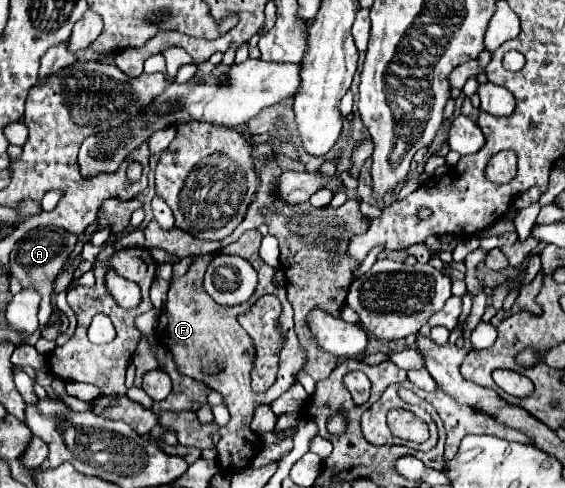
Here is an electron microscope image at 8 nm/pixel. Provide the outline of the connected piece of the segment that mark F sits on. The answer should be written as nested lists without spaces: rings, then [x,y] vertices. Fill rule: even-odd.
[[[249,230],[245,232],[237,242],[229,244],[225,248],[225,254],[241,254],[241,258],[245,258],[259,274],[259,284],[255,288],[257,294],[253,294],[249,298],[249,302],[245,304],[239,304],[239,306],[221,306],[217,304],[215,300],[211,300],[211,296],[205,292],[203,288],[203,274],[205,274],[205,268],[207,264],[213,260],[215,254],[203,254],[203,256],[195,256],[195,262],[193,266],[189,268],[187,274],[183,274],[179,280],[173,280],[171,282],[171,288],[169,288],[169,298],[165,302],[165,308],[159,316],[159,326],[157,326],[157,340],[169,348],[169,352],[173,354],[175,358],[175,364],[177,364],[177,370],[179,374],[183,376],[189,376],[197,382],[203,382],[207,384],[209,388],[217,390],[221,396],[223,396],[223,404],[227,406],[229,414],[231,414],[231,420],[227,422],[225,428],[217,426],[215,422],[211,424],[201,424],[197,418],[191,418],[191,412],[189,410],[183,410],[183,412],[163,412],[159,414],[159,424],[167,430],[173,430],[179,444],[187,444],[187,446],[195,446],[199,450],[203,448],[213,448],[217,450],[217,460],[219,460],[219,466],[221,470],[225,472],[237,472],[241,468],[247,468],[249,462],[257,456],[257,452],[263,448],[263,442],[261,442],[261,436],[255,434],[251,430],[251,420],[253,420],[253,412],[257,408],[257,404],[271,404],[273,400],[277,400],[283,392],[287,392],[293,384],[295,384],[295,376],[297,372],[305,366],[307,362],[307,354],[305,350],[301,350],[301,344],[297,340],[297,334],[293,330],[293,308],[291,304],[287,302],[285,298],[285,288],[283,286],[273,286],[273,274],[275,274],[275,268],[267,266],[261,258],[259,258],[259,242],[261,242],[261,232],[259,230]],[[265,294],[275,294],[281,302],[283,302],[283,314],[279,318],[279,324],[281,328],[287,332],[287,342],[281,350],[281,362],[279,362],[279,376],[277,376],[277,382],[263,394],[255,394],[249,386],[251,378],[251,362],[253,362],[253,350],[251,350],[251,338],[249,334],[239,326],[239,322],[235,320],[237,314],[243,314],[247,312],[255,302],[257,298],[265,296]],[[207,348],[207,356],[209,356],[209,362],[205,364],[211,364],[217,360],[221,360],[221,364],[225,366],[225,370],[219,374],[219,376],[207,376],[201,372],[201,352],[205,352]],[[213,432],[219,432],[221,434],[221,442],[219,444],[213,444],[211,440],[211,434]]]

